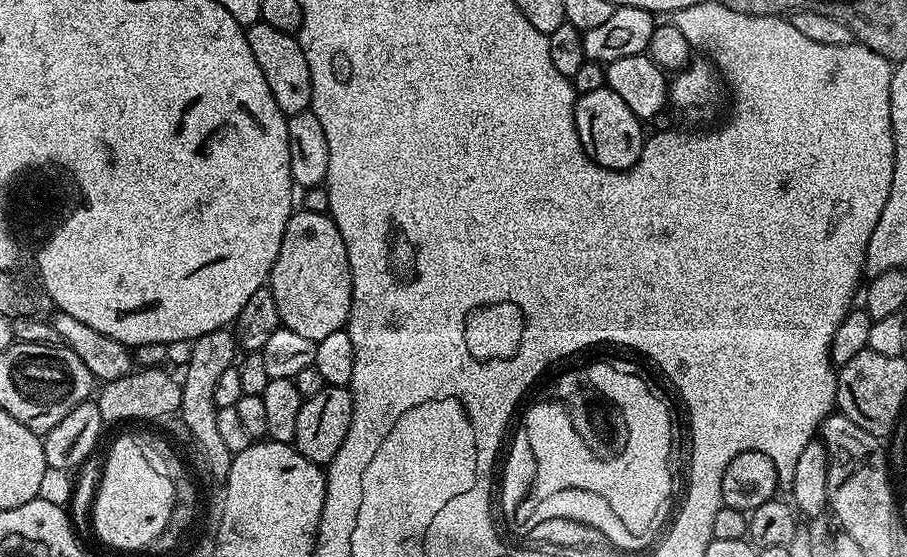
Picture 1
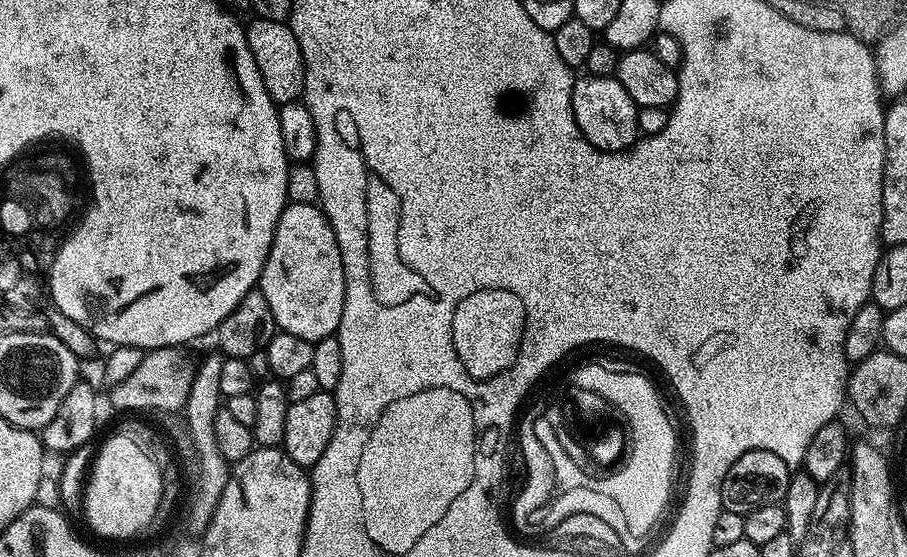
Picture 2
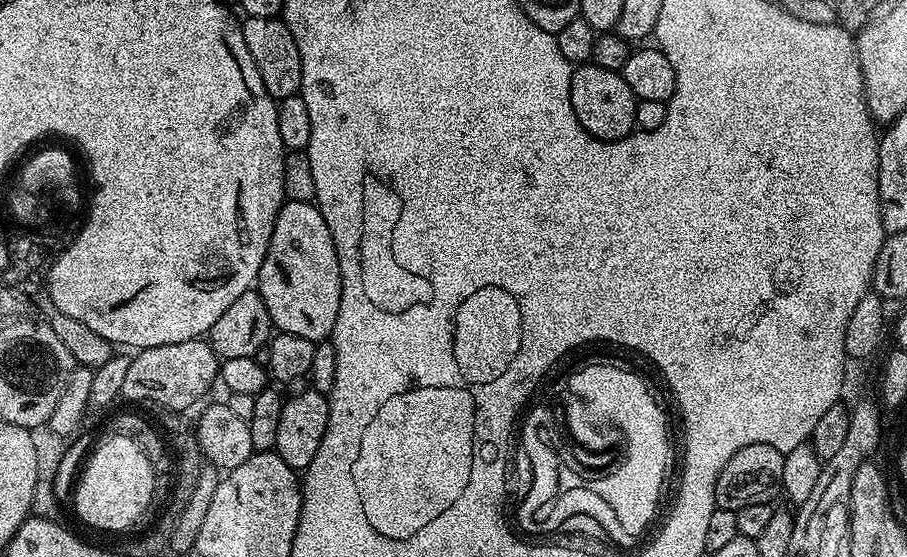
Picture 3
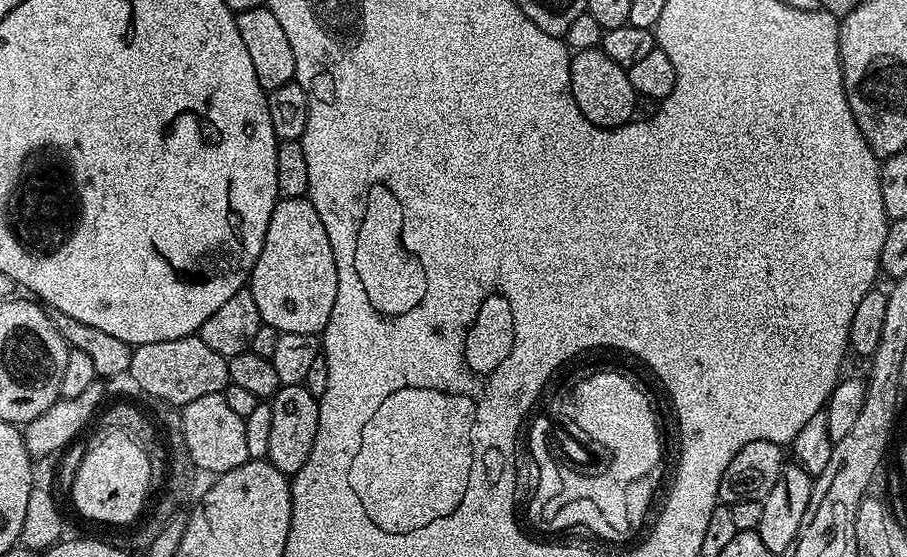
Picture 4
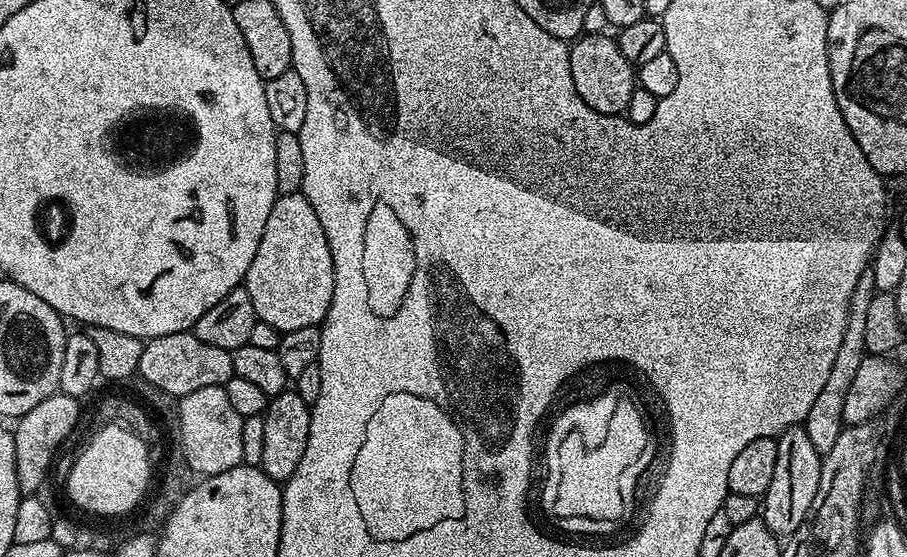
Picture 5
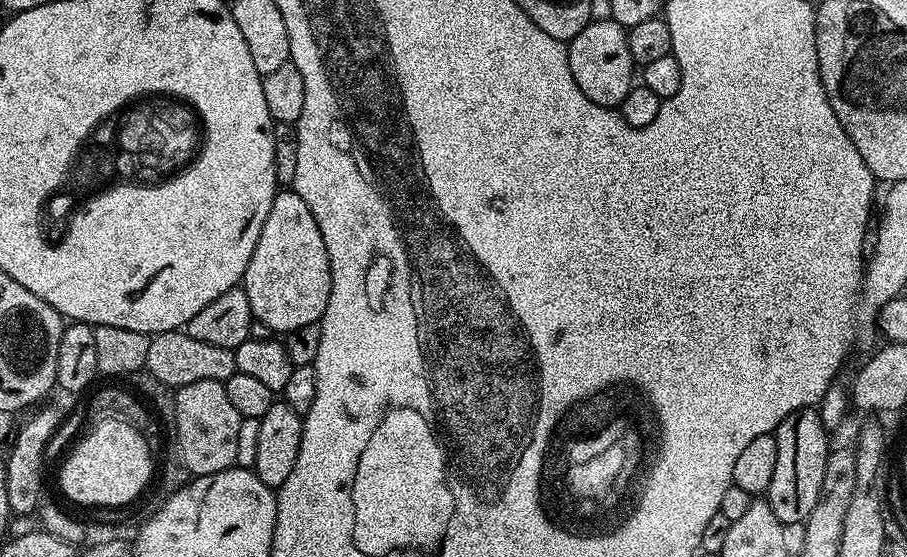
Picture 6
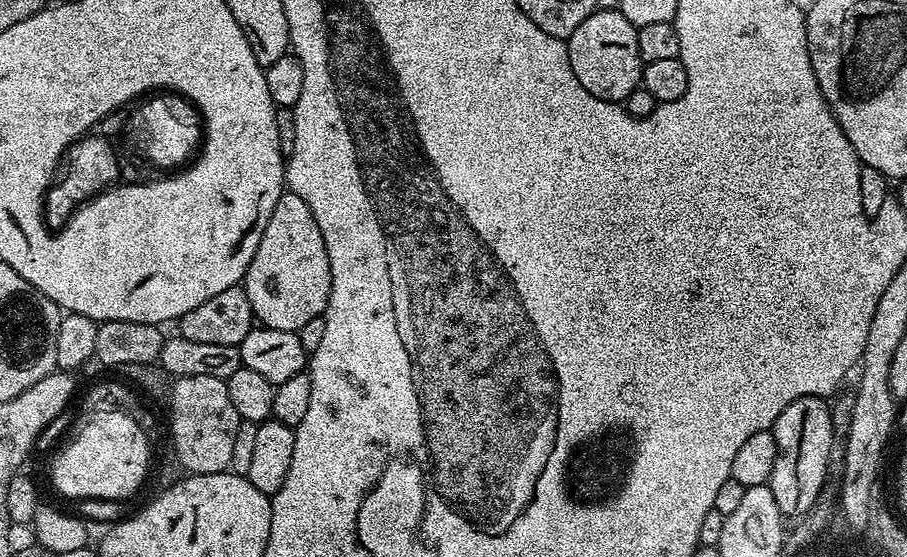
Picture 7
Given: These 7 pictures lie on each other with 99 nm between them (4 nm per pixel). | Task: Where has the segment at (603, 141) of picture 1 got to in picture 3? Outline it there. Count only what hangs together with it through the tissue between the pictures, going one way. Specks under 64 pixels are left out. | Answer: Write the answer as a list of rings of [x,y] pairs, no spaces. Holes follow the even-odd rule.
[[[591,62],[579,65],[572,73],[570,102],[574,106],[578,122],[582,122],[584,129],[599,140],[605,142],[628,140],[637,127],[638,101],[619,72],[611,72]]]

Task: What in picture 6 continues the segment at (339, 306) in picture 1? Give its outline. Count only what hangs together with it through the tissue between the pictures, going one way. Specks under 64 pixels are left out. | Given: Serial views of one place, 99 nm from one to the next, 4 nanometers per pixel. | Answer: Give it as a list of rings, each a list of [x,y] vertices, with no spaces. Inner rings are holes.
[[[277,191],[270,214],[266,214],[266,222],[262,222],[258,246],[254,246],[254,254],[250,254],[242,287],[246,298],[250,298],[253,317],[266,322],[275,334],[319,324],[323,318],[332,289],[326,242],[322,242],[322,230],[318,230],[310,206],[306,206],[296,192]]]

